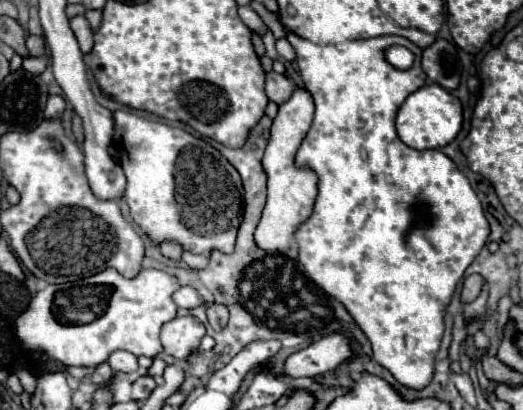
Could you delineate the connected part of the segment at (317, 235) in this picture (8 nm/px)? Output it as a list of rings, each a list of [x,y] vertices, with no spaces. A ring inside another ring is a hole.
[[[288,33],[286,39],[296,49],[304,87],[316,103],[314,123],[294,157],[298,169],[310,169],[318,175],[318,195],[312,215],[298,225],[294,235],[300,249],[300,263],[306,269],[304,275],[348,309],[370,339],[374,359],[382,367],[402,385],[422,389],[434,373],[434,357],[444,333],[444,309],[452,299],[456,283],[490,235],[482,203],[468,179],[442,151],[412,149],[396,135],[394,121],[400,105],[410,93],[426,85],[426,75],[420,67],[422,49],[418,45],[396,35],[324,47],[294,33]],[[394,45],[414,51],[414,67],[410,71],[398,71],[386,63],[386,47]]]

